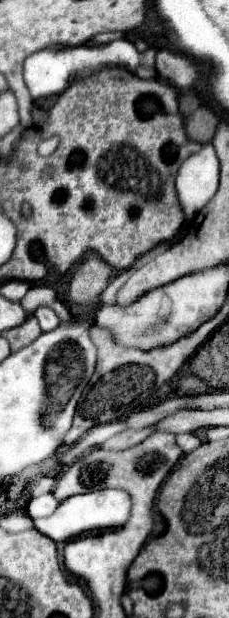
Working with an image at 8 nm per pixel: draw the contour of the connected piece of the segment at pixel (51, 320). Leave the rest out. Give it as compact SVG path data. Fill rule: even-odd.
M38 307L38 309L34 311L34 315L36 315L36 319L40 321L42 331L52 331L52 329L56 329L56 327L60 325L56 313L54 313L50 307Z

